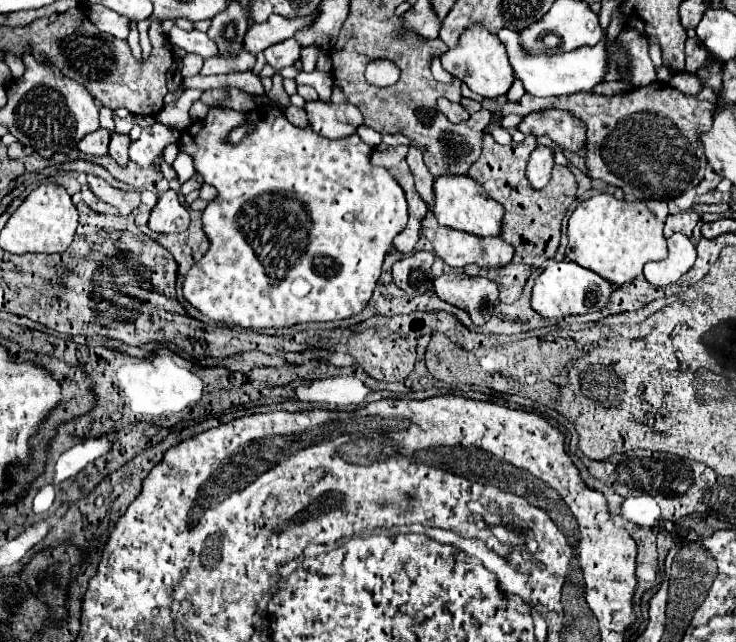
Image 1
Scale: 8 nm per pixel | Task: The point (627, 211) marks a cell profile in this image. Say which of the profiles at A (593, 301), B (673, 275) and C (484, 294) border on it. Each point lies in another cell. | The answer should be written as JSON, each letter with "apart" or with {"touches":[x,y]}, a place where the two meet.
{"A":{"touches":[592,271]},"B":{"touches":[658,260]},"C":"apart"}

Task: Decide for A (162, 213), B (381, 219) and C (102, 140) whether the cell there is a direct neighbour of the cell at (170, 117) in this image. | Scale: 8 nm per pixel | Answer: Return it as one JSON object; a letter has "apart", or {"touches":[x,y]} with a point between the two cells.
{"A":"apart","B":{"touches":[187,127]},"C":"apart"}

